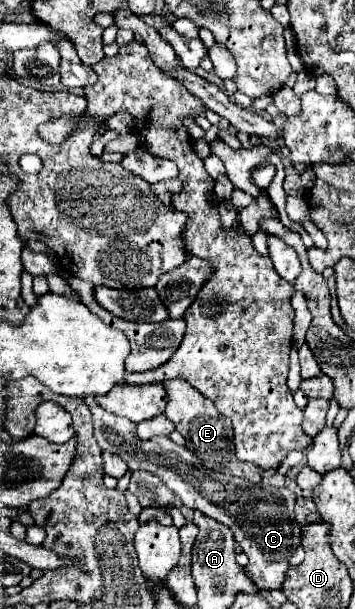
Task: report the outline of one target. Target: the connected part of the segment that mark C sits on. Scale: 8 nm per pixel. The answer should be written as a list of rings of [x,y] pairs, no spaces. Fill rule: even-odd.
[[[87,396],[85,404],[93,412],[95,440],[101,450],[121,456],[131,470],[147,470],[159,476],[181,498],[185,506],[229,526],[235,534],[237,544],[249,558],[245,572],[249,574],[253,584],[261,590],[281,588],[285,572],[289,570],[289,558],[295,554],[301,540],[301,528],[295,520],[295,494],[291,490],[253,484],[237,476],[223,476],[215,470],[207,472],[199,458],[185,446],[175,446],[175,442],[165,436],[139,440],[139,436],[135,434],[135,424],[129,418],[121,418],[103,410],[93,396]]]

